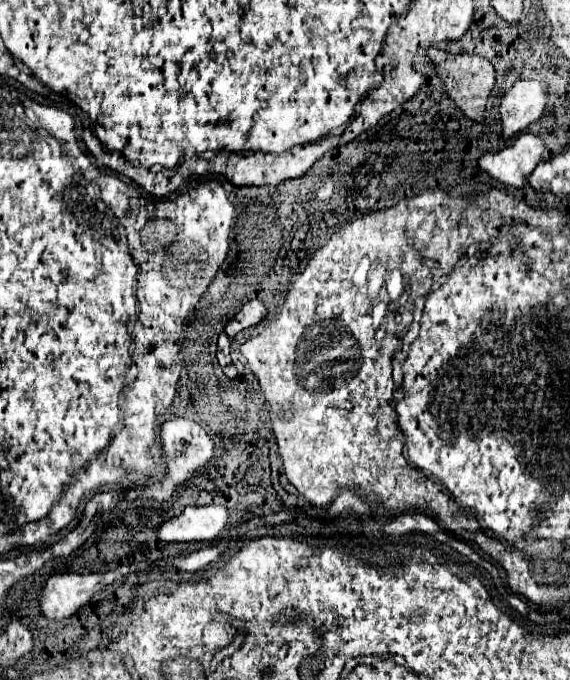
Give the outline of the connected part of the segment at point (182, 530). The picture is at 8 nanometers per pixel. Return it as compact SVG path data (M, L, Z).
M223 505L185 507L179 517L165 521L157 537L163 541L213 541L231 523L229 509Z

